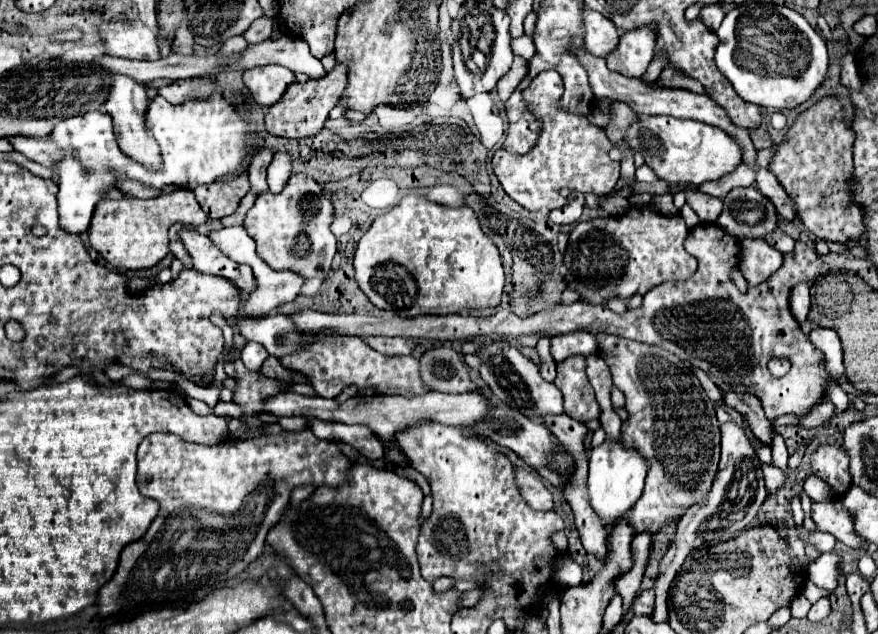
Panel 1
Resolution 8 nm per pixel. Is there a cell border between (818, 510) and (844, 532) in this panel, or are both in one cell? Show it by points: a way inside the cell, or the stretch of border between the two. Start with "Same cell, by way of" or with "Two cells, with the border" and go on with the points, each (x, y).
Same cell, by way of (832, 527)

